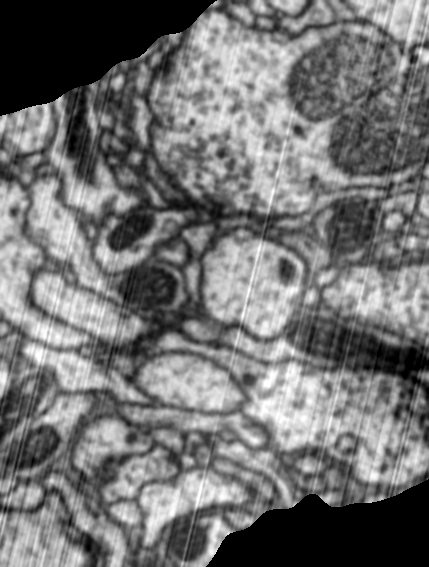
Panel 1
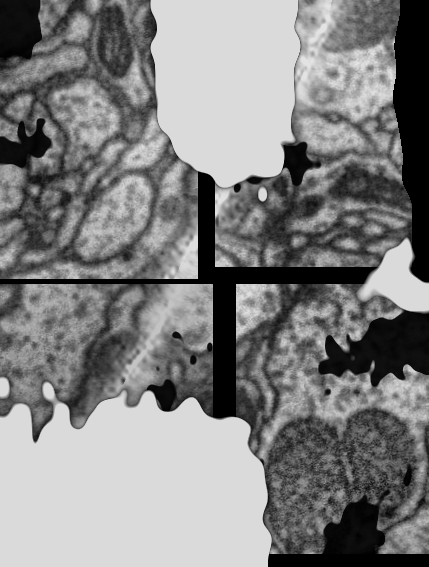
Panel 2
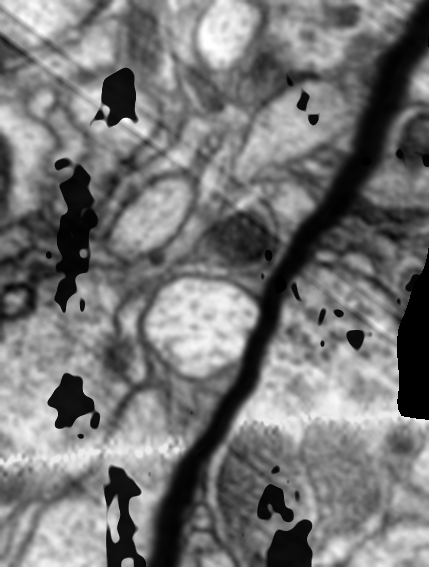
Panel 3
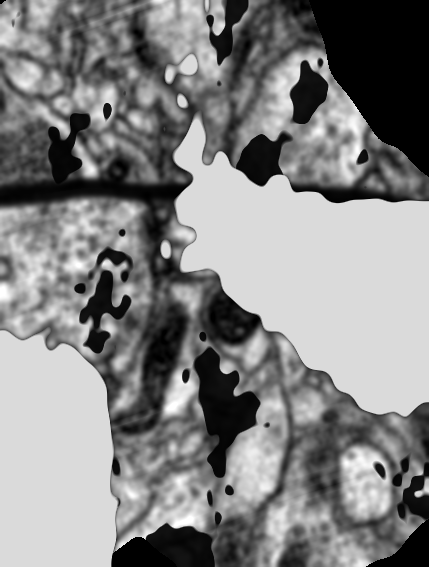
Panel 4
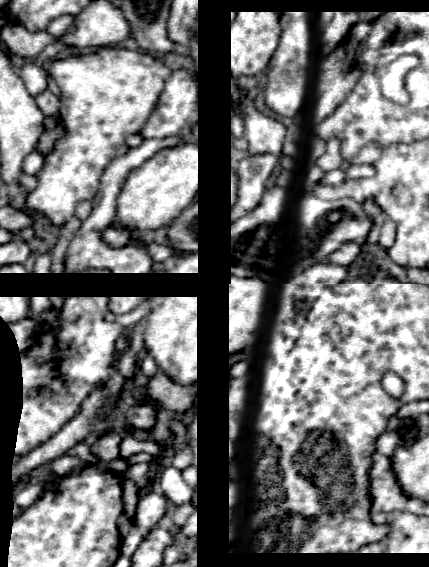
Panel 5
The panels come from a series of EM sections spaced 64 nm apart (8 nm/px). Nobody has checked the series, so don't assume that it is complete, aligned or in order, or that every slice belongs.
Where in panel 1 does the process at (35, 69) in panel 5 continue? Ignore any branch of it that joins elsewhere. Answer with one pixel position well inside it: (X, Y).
(126, 512)

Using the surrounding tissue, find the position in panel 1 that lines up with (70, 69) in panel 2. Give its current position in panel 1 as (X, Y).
(66, 485)

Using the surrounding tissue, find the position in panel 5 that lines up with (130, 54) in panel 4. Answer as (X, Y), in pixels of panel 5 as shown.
(148, 547)

